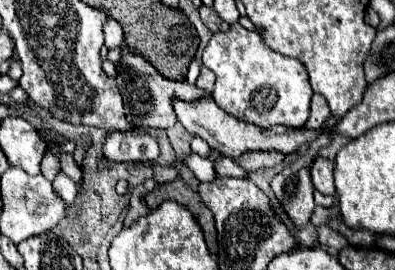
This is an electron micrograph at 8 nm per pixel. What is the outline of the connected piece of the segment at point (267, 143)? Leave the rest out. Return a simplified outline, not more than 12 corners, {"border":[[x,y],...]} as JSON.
{"border":[[212,96],[172,100],[178,122],[222,156],[290,154],[318,136],[306,128],[258,128]]}

